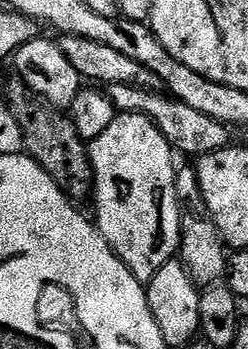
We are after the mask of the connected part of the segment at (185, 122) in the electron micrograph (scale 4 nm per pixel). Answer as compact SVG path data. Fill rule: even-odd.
M112 84L109 85L108 95L115 113L131 112L147 116L158 127L160 134L164 134L164 138L170 143L175 153L182 155L183 152L186 156L197 158L231 147L231 129L225 124L216 122L216 118L208 118L208 114L199 114L197 110L192 110L192 106L184 106L184 102L174 99L165 91Z

